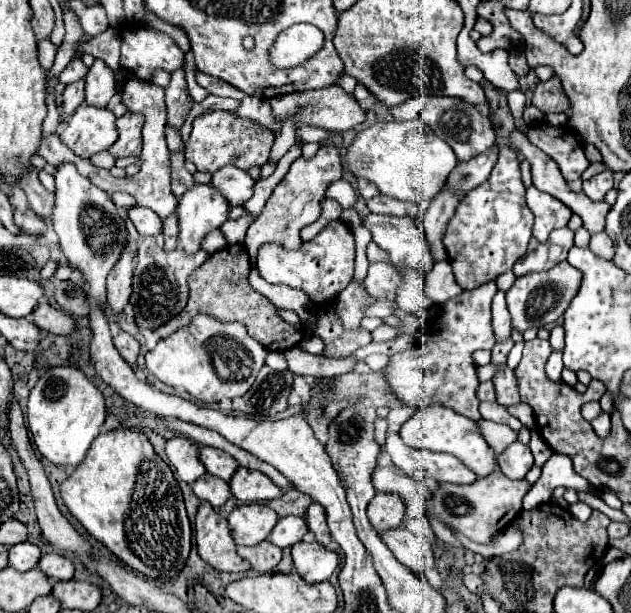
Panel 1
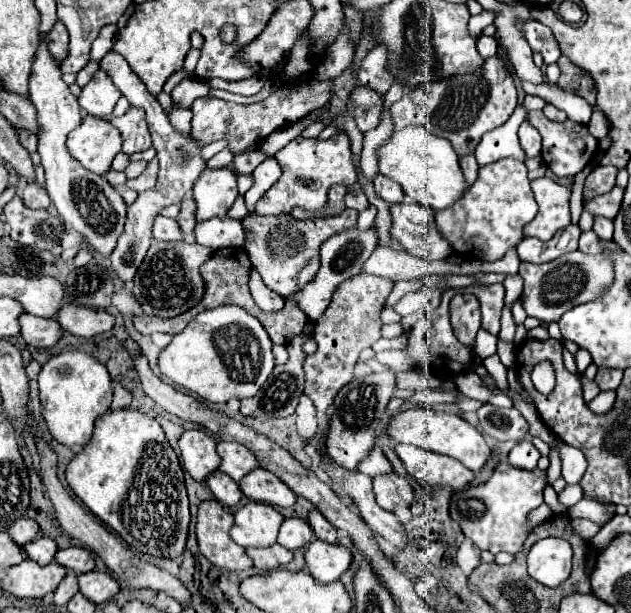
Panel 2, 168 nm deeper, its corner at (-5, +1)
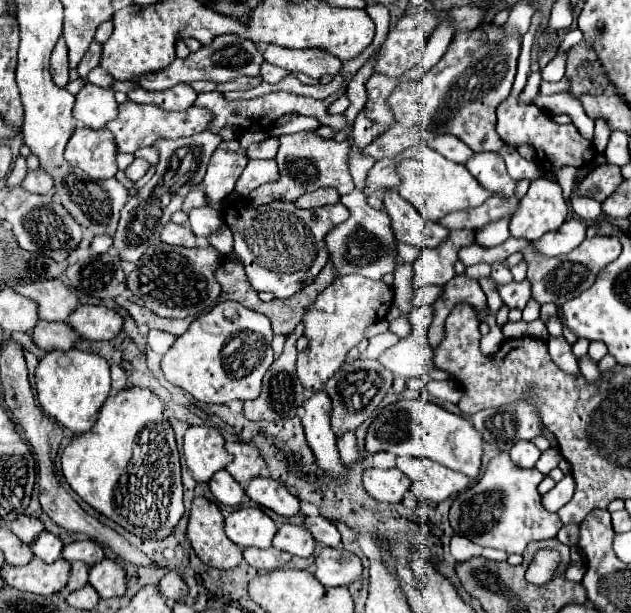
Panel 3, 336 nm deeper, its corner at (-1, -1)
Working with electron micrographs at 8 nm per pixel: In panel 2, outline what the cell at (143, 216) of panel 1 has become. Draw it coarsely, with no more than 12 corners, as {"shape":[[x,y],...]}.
{"shape":[[157,216],[153,238],[177,242],[183,232],[173,218]]}

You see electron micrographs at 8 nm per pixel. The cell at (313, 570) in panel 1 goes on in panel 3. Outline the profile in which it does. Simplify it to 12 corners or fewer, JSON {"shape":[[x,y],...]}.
{"shape":[[321,548],[315,578],[325,586],[347,586],[363,566],[347,550]]}

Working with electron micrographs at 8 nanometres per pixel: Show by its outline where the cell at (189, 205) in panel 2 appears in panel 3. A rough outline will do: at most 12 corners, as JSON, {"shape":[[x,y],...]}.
{"shape":[[199,186],[187,194],[181,210],[189,214],[193,208],[207,204]]}

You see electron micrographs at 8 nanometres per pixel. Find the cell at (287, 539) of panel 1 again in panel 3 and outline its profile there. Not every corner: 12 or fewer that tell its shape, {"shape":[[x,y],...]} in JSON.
{"shape":[[283,524],[273,546],[307,558],[315,540],[303,526]]}

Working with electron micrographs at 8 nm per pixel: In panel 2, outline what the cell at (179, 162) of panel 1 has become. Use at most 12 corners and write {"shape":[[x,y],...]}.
{"shape":[[173,102],[169,110],[171,124],[191,134],[191,108]]}

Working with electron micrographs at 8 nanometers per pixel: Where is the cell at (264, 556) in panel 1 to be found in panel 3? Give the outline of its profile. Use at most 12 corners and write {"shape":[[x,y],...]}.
{"shape":[[245,548],[243,558],[257,570],[275,570],[291,560],[277,548]]}

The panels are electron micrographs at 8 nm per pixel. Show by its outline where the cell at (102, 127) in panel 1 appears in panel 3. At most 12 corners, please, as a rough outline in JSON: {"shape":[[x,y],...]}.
{"shape":[[77,128],[65,160],[91,178],[117,172],[107,128]]}

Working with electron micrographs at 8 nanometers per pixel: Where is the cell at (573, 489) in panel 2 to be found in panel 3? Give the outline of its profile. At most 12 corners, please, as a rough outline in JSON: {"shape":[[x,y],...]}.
{"shape":[[573,476],[543,494],[543,506],[559,512],[575,494]]}

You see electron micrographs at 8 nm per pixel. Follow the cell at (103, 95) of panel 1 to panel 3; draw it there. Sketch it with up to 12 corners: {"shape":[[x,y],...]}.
{"shape":[[87,82],[75,96],[81,126],[103,128],[117,114],[113,90]]}

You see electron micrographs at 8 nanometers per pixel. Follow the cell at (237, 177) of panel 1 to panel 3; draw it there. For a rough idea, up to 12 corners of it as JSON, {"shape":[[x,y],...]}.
{"shape":[[271,136],[251,144],[247,158],[275,158],[279,140]]}

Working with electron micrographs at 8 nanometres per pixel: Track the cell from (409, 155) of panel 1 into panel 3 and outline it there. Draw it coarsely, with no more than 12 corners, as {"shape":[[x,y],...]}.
{"shape":[[425,146],[397,164],[399,194],[427,220],[491,194]]}

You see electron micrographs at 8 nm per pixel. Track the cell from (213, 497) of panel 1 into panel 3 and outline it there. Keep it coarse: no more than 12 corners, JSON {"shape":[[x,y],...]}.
{"shape":[[225,470],[209,480],[213,496],[225,506],[239,506],[243,488]]}

